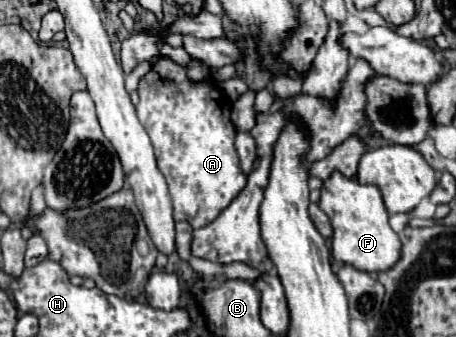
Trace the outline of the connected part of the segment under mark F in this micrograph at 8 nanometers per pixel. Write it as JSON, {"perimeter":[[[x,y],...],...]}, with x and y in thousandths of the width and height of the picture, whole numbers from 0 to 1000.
{"perimeter":[[[735,507],[704,549],[700,614],[730,668],[726,751],[739,774],[792,804],[844,804],[875,769],[879,721],[871,691],[853,674],[853,638],[827,549],[792,549],[783,531],[765,531]]]}

